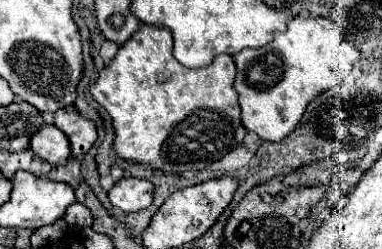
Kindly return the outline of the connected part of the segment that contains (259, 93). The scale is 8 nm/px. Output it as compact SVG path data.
M296 16L288 22L286 32L276 32L272 44L260 50L244 50L234 56L238 66L234 88L238 92L238 104L242 110L242 124L248 132L254 132L264 142L280 142L284 140L302 120L306 106L326 88L338 86L360 60L360 52L344 40L340 28L328 18L312 18L312 16Z

